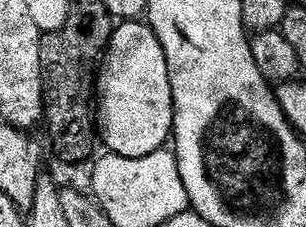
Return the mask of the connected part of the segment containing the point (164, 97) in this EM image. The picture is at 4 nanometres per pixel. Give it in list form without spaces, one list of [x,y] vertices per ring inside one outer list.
[[[126,20],[115,25],[110,46],[102,56],[96,75],[96,129],[101,145],[125,158],[148,156],[163,149],[174,133],[174,97],[168,76],[168,60],[156,32],[145,21]]]

